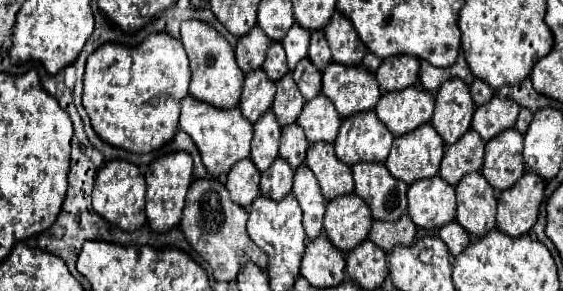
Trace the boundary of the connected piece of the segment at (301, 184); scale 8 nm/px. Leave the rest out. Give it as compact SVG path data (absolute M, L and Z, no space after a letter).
M301 165L295 171L293 193L303 209L303 227L305 227L307 237L317 239L323 233L323 215L325 215L327 201L321 195L317 179L309 167Z

